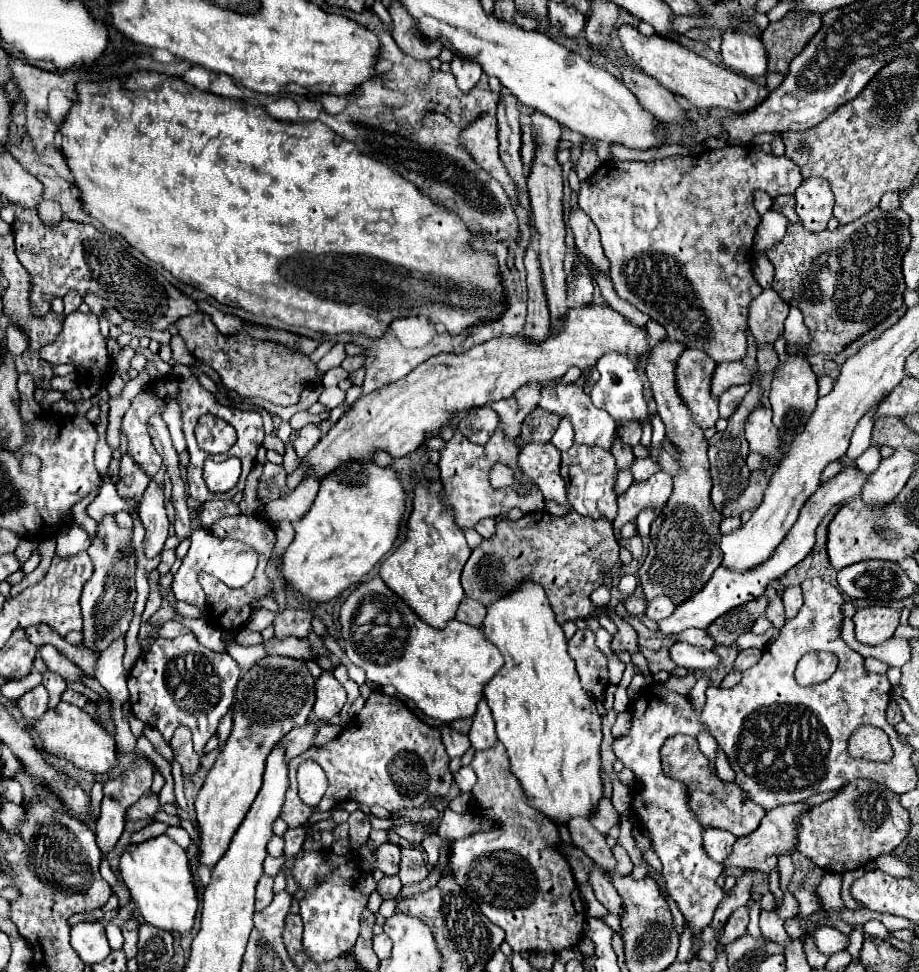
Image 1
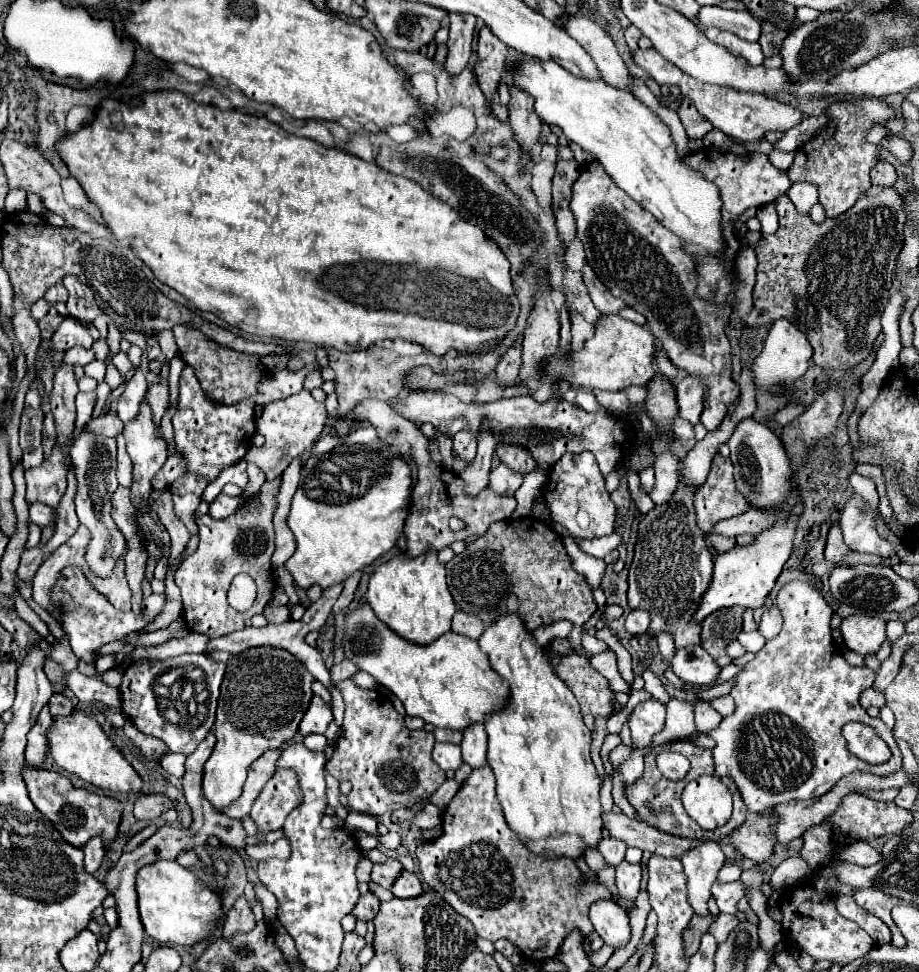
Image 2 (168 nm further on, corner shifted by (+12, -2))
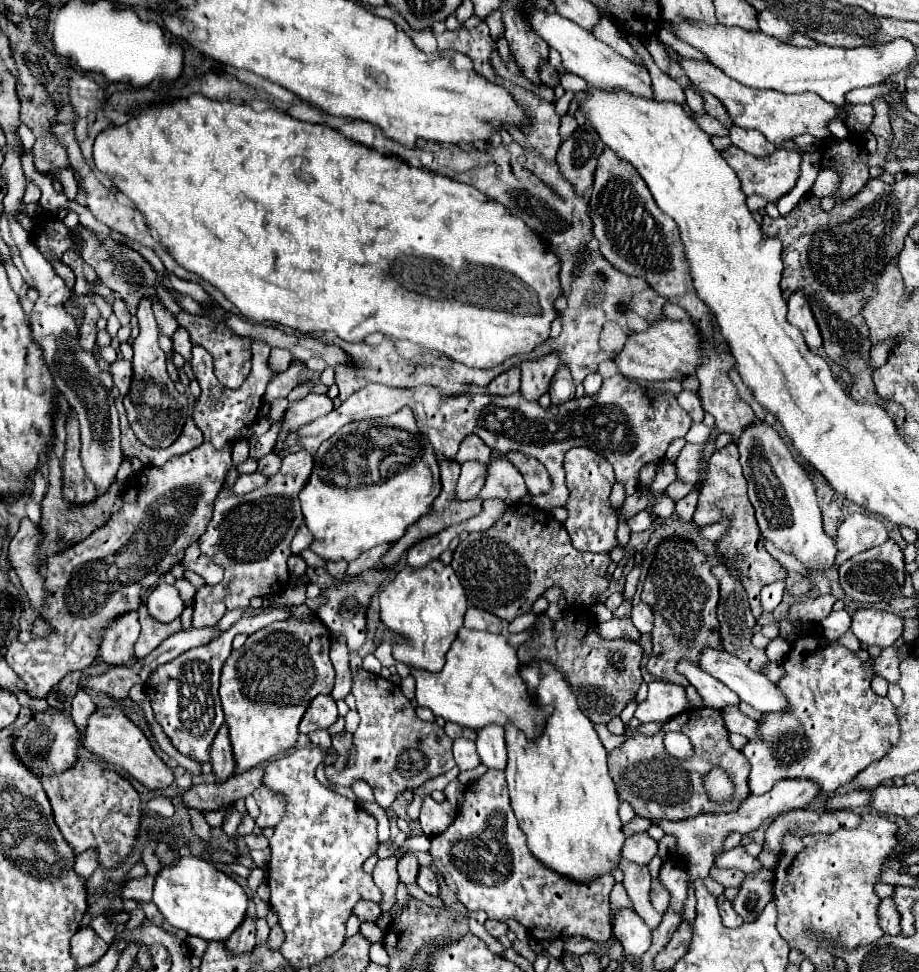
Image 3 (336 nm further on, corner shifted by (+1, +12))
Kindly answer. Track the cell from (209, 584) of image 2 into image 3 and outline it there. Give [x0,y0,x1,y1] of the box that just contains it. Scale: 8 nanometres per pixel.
[193,449,313,627]

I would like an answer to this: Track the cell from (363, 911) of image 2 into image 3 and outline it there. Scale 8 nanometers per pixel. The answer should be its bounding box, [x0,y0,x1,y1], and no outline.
[353,901,381,921]

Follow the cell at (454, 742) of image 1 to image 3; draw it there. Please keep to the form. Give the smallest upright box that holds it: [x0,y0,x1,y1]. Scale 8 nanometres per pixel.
[453,739,481,771]

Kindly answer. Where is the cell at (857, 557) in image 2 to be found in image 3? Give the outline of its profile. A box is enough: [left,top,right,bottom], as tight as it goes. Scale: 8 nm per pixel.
[739,421,835,571]

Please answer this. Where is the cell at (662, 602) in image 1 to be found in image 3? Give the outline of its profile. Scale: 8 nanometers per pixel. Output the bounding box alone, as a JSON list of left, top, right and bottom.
[631,603,653,635]

